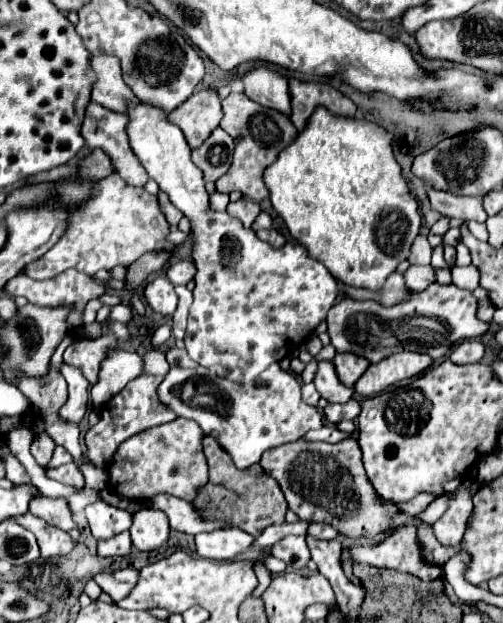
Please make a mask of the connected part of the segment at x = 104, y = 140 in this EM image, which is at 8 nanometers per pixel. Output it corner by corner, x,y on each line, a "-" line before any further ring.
87,107
85,121
83,121
83,127
81,127
81,135
83,135
85,145
89,149
103,149
111,157
113,167
119,171
119,175
125,179
125,183
129,183
131,187
143,187
147,183
149,175
141,167
141,163
137,161
137,157
133,155
133,151
129,147
127,133
125,133
127,121
129,119
127,119
125,113
115,113
115,111
109,111
105,107

